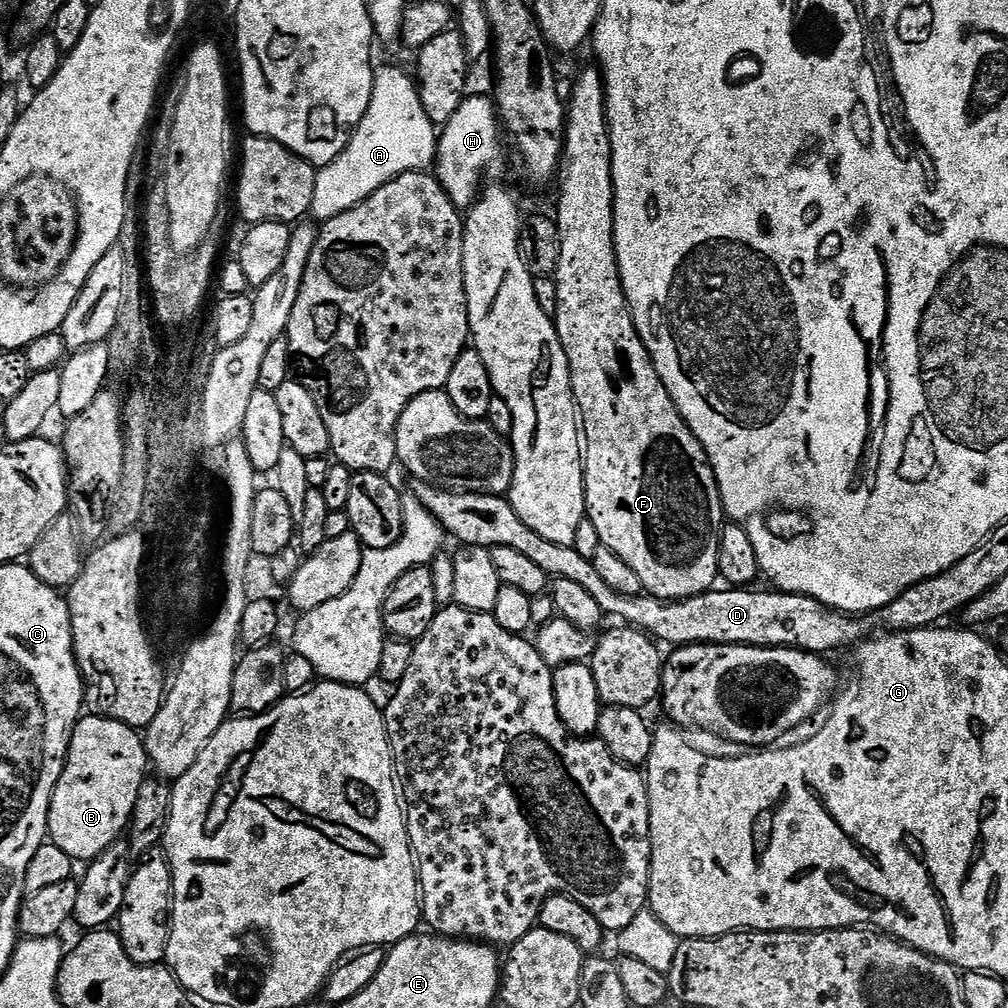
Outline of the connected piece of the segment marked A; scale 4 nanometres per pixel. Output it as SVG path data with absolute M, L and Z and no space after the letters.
M392 64L375 69L374 90L362 122L353 130L346 150L317 171L311 210L317 221L333 220L402 174L422 172L435 165L438 128L422 106L417 81L409 76Z

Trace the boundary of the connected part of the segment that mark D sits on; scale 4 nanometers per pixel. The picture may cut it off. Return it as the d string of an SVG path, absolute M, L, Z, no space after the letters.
M423 482L417 483L414 488L415 496L420 499L422 506L426 506L426 510L437 520L441 528L444 529L445 533L449 537L452 536L456 540L461 540L461 545L467 546L469 544L476 544L480 548L487 548L489 550L496 547L496 545L510 546L514 550L521 551L522 554L526 554L526 558L533 560L537 566L542 569L550 578L559 578L561 580L569 580L570 582L578 582L578 586L582 586L586 590L590 590L591 596L594 597L594 602L598 602L601 613L607 614L608 612L612 616L621 616L625 625L639 628L649 634L651 634L657 641L663 642L668 646L683 646L686 644L749 644L750 646L762 646L763 648L801 648L804 652L815 652L817 654L828 654L831 648L840 648L843 644L851 645L853 642L859 641L861 637L865 635L863 619L860 618L849 618L845 613L838 612L834 608L826 607L822 602L818 602L812 596L799 596L797 592L781 592L779 590L768 590L772 592L751 592L753 589L748 586L720 586L715 590L709 590L707 592L699 592L696 596L687 596L680 600L660 600L657 596L649 596L647 594L637 594L634 596L624 596L618 590L610 590L609 584L603 580L601 575L598 574L598 570L594 570L591 559L587 555L583 556L579 552L579 547L576 546L558 546L558 542L550 542L546 538L542 538L542 534L534 534L534 530L530 530L530 526L526 526L526 522L522 522L522 518L518 518L518 514L513 510L511 504L508 503L504 496L487 496L481 492L465 492L463 490L453 490L450 488L438 488L434 484L425 484Z

